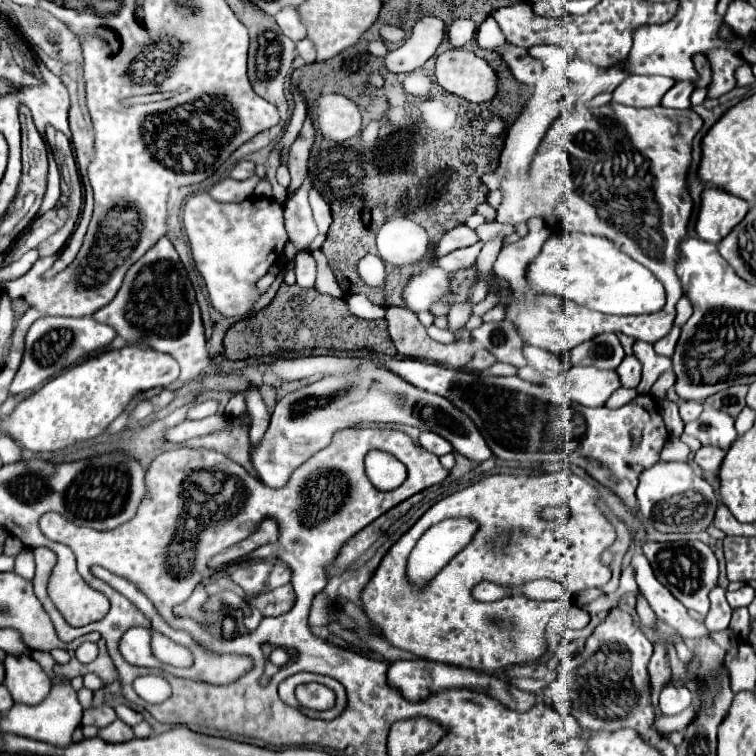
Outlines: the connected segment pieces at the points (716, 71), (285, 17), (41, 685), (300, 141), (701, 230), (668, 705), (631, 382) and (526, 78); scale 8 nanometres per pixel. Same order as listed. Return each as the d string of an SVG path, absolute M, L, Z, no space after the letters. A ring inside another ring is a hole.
M708 50L706 54L712 70L712 82L706 98L720 98L736 88L736 70L742 66L742 56L732 50Z
M284 8L282 12L278 12L278 14L280 14L278 26L280 26L280 30L282 30L288 38L292 38L292 40L302 40L302 38L306 36L306 34L304 34L304 26L300 24L298 16L296 16L292 10L296 10L296 8Z
M8 654L4 660L4 668L6 668L4 684L10 690L16 704L36 706L48 696L52 682L48 674L42 670L42 666L30 656Z
M306 118L296 142L290 148L290 156L288 156L288 170L292 176L292 182L288 186L288 192L296 192L300 188L300 184L304 182L306 174L308 174L308 154L314 142L314 126L312 120Z
M706 188L702 192L702 202L694 230L698 238L718 244L746 216L746 212L748 212L748 202L724 190Z
M666 684L660 692L660 710L666 716L680 714L684 708L688 708L690 700L692 700L692 694L688 692L688 688L674 688Z
M626 356L624 362L618 366L618 374L622 380L622 386L626 388L636 388L642 376L642 364L636 356Z
M512 44L502 46L498 52L502 59L508 64L514 78L522 84L532 84L536 80L538 60L528 54L528 50Z

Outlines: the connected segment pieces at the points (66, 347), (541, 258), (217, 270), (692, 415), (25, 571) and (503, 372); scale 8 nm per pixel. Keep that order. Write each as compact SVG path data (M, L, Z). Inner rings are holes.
M44 316L36 320L26 336L26 350L22 364L10 384L10 392L26 392L36 390L56 374L60 374L64 368L92 356L94 352L104 350L112 340L116 338L116 330L108 324L100 324L92 320L90 316L82 318L64 318L64 316Z
M590 234L550 236L544 242L540 254L528 264L526 282L528 282L528 288L536 294L556 294L560 298L572 300L580 306L588 306L590 310L598 310L598 312L606 312L606 314L646 314L646 312L660 310L666 302L664 288L652 276L650 270L646 270L642 264L634 262L630 256L622 254L610 240L590 236Z
M206 192L194 194L184 206L184 228L190 240L192 258L204 278L212 306L230 318L244 318L260 296L254 284L282 256L288 242L282 206L272 198L252 198L236 204L212 200Z
M682 400L682 402L680 402L680 418L682 418L684 422L692 422L692 420L696 420L696 418L700 416L702 408L704 408L704 406L702 406L700 402Z
M24 548L16 556L16 568L14 568L14 572L20 574L22 578L26 578L26 580L32 580L34 578L34 556L32 556L32 550L30 548Z
M496 362L496 364L492 364L492 366L488 368L488 374L492 374L492 376L512 376L512 374L516 374L516 368L510 366L510 364L500 364L500 362Z

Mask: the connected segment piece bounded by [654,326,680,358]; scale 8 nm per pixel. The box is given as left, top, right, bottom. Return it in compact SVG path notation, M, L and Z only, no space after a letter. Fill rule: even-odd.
M672 328L670 330L670 334L668 336L664 336L664 338L660 338L660 342L654 342L654 350L656 350L656 354L660 354L660 356L672 356L674 354L674 346L676 346L676 342L678 342L678 336L680 336L680 328Z

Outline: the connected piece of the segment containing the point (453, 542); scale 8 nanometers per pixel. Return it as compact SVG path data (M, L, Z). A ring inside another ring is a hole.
M452 518L426 530L408 558L410 580L414 584L426 584L470 542L476 528L478 526L472 520Z

